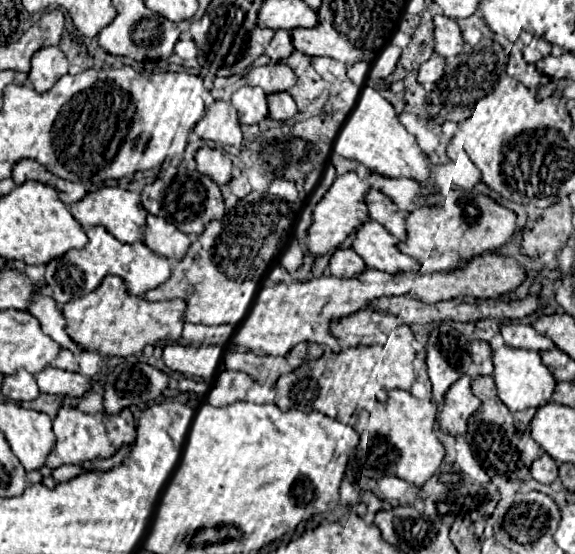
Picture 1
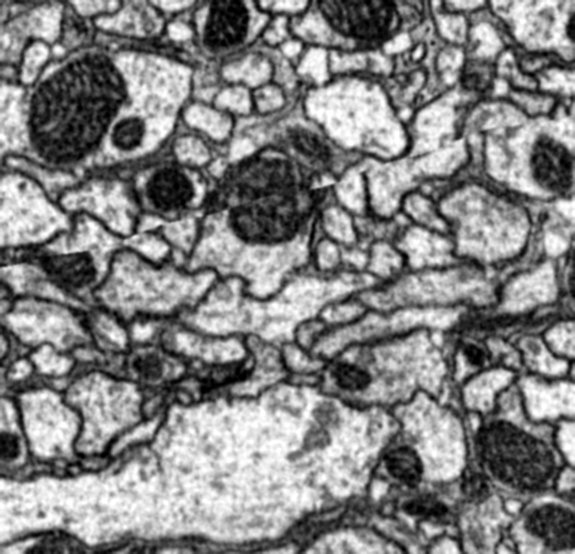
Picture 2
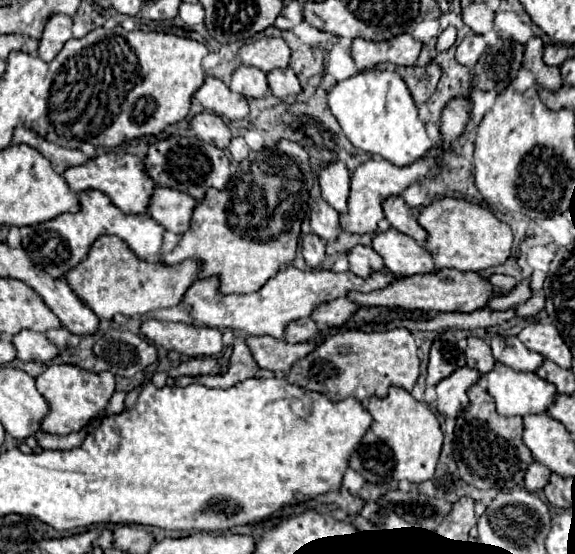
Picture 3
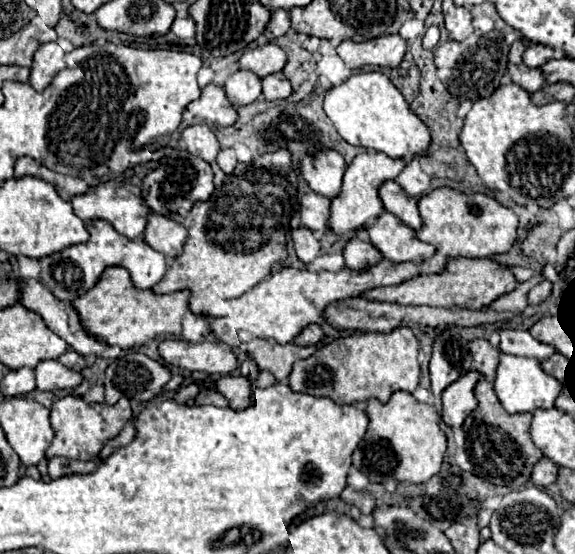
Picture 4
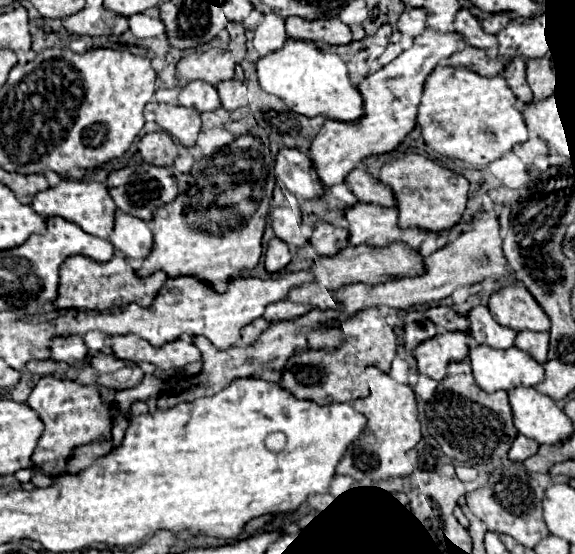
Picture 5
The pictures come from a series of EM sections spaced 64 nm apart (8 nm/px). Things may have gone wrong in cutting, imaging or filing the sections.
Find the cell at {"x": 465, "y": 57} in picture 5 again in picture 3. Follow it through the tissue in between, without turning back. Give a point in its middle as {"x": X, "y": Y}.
{"x": 566, "y": 97}

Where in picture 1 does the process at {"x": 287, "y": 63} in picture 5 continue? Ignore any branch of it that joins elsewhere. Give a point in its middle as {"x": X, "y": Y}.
{"x": 359, "y": 124}

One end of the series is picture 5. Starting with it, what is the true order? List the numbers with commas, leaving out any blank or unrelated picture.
5, 2, 3, 4, 1

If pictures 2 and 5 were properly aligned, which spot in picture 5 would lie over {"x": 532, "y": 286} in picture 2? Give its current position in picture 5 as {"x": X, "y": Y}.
{"x": 474, "y": 255}

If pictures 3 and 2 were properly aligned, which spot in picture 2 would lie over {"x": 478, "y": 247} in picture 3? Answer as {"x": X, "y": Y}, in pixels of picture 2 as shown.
{"x": 497, "y": 237}

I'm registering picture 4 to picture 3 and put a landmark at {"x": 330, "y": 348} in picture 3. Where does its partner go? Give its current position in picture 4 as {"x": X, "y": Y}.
{"x": 332, "y": 350}

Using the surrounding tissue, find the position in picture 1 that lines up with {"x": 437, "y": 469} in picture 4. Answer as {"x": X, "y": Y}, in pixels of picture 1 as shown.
{"x": 439, "y": 466}

